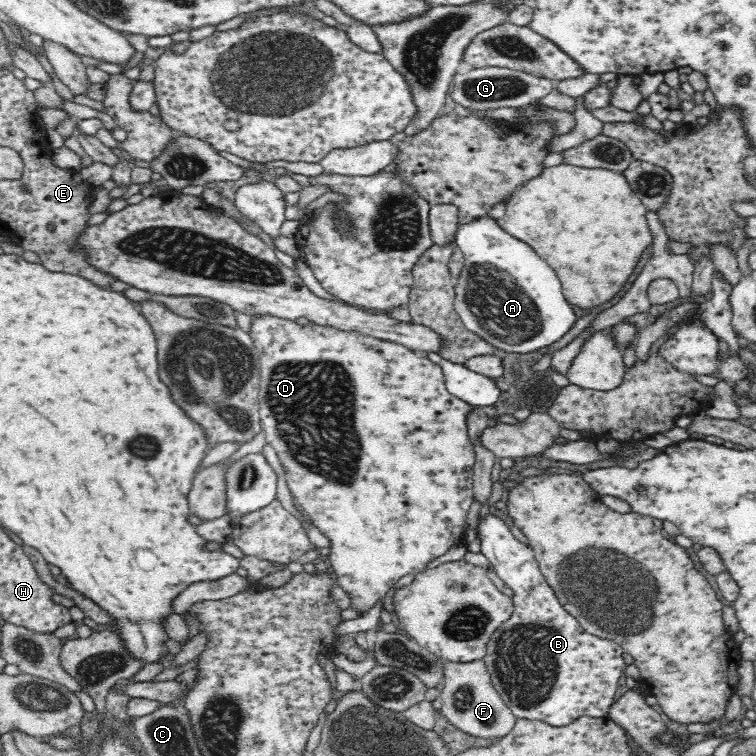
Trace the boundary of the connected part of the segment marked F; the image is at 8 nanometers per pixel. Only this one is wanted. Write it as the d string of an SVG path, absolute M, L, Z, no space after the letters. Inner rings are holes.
M483 660L474 662L444 663L444 687L440 697L443 706L440 714L458 730L476 738L504 738L514 728L519 719L504 702L492 683L488 667Z

